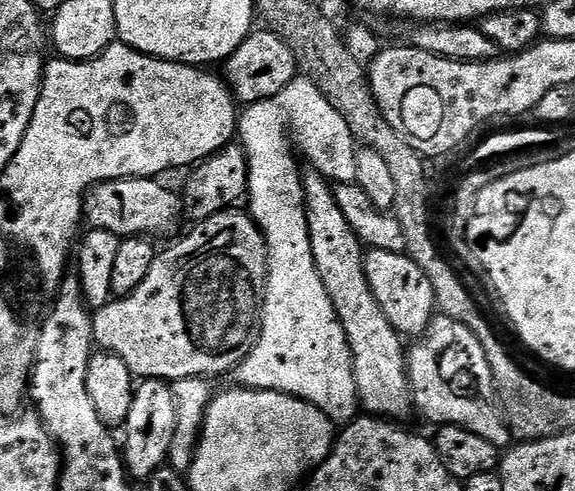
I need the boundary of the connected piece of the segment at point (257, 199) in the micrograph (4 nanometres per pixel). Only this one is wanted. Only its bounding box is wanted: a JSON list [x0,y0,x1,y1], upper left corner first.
[232,75,360,423]

